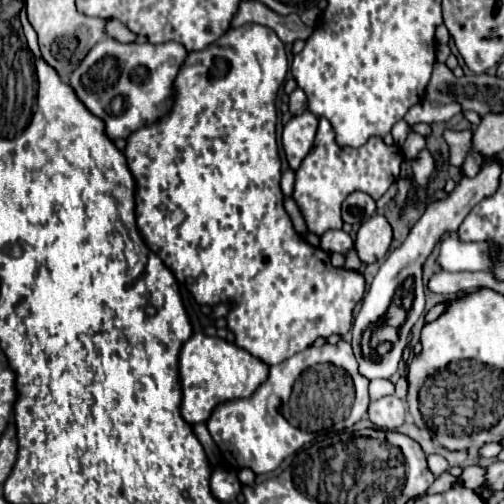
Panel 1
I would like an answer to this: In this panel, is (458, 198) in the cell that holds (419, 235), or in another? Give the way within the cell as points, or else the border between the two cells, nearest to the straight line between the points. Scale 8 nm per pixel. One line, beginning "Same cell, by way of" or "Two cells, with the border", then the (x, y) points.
Same cell, by way of (434, 218)

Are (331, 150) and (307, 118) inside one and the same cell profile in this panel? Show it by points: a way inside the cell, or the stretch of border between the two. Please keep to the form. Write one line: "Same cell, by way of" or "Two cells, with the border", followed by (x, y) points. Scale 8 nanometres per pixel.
Two cells, with the border (295, 171), (301, 166), (303, 159), (307, 156), (307, 153), (309, 153), (309, 151), (311, 151), (311, 149), (313, 148), (318, 129), (318, 118)

